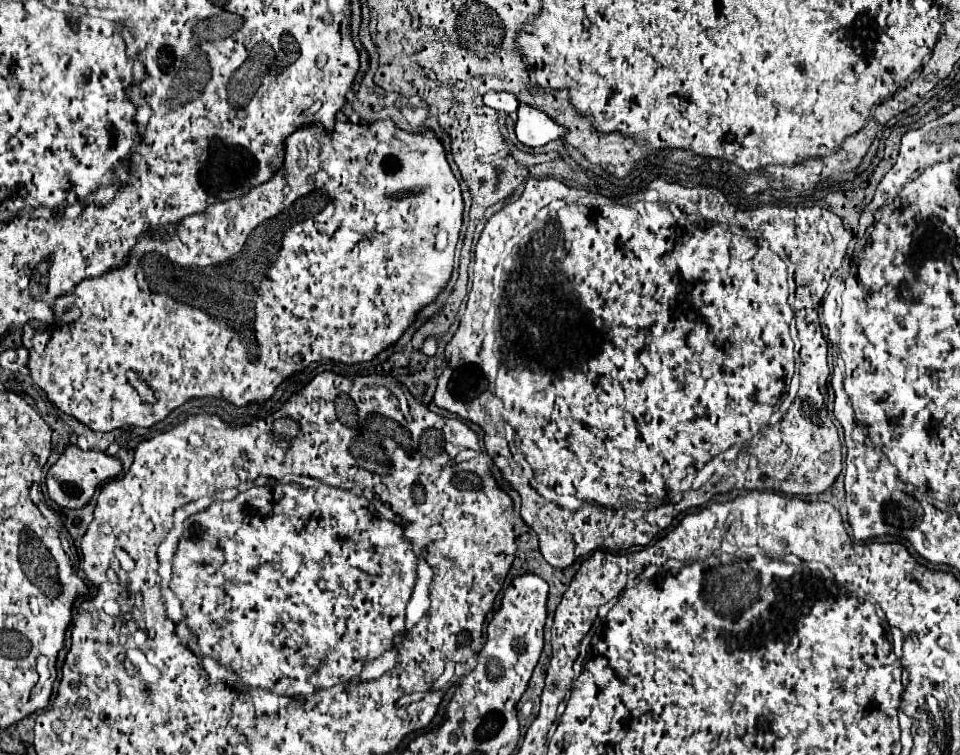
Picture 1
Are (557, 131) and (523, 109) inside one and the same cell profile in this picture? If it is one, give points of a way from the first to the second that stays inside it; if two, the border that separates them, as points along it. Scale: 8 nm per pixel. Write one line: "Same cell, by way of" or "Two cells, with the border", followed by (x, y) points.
Same cell, by way of (539, 129)

